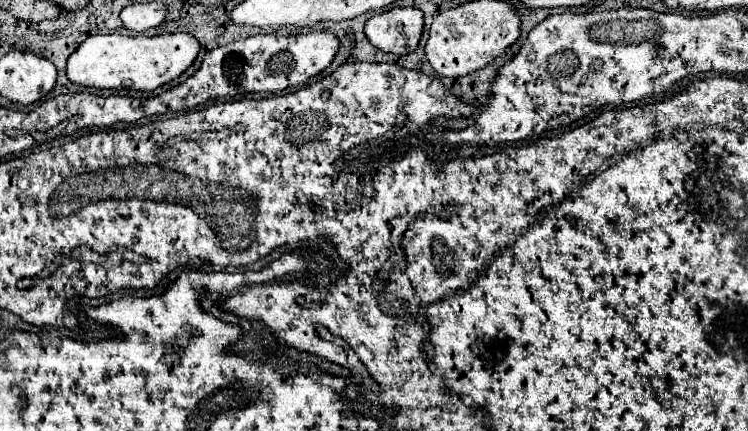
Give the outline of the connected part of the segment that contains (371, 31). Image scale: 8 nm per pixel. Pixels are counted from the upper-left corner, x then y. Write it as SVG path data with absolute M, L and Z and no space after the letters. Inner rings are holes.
M396 7L370 17L364 33L374 47L394 55L408 55L418 47L422 27L424 19L420 9Z

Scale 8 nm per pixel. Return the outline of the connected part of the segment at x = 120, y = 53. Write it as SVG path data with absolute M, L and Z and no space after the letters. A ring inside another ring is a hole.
M188 33L164 35L96 35L88 37L66 61L66 75L74 85L96 89L154 91L184 73L198 55L198 41Z

